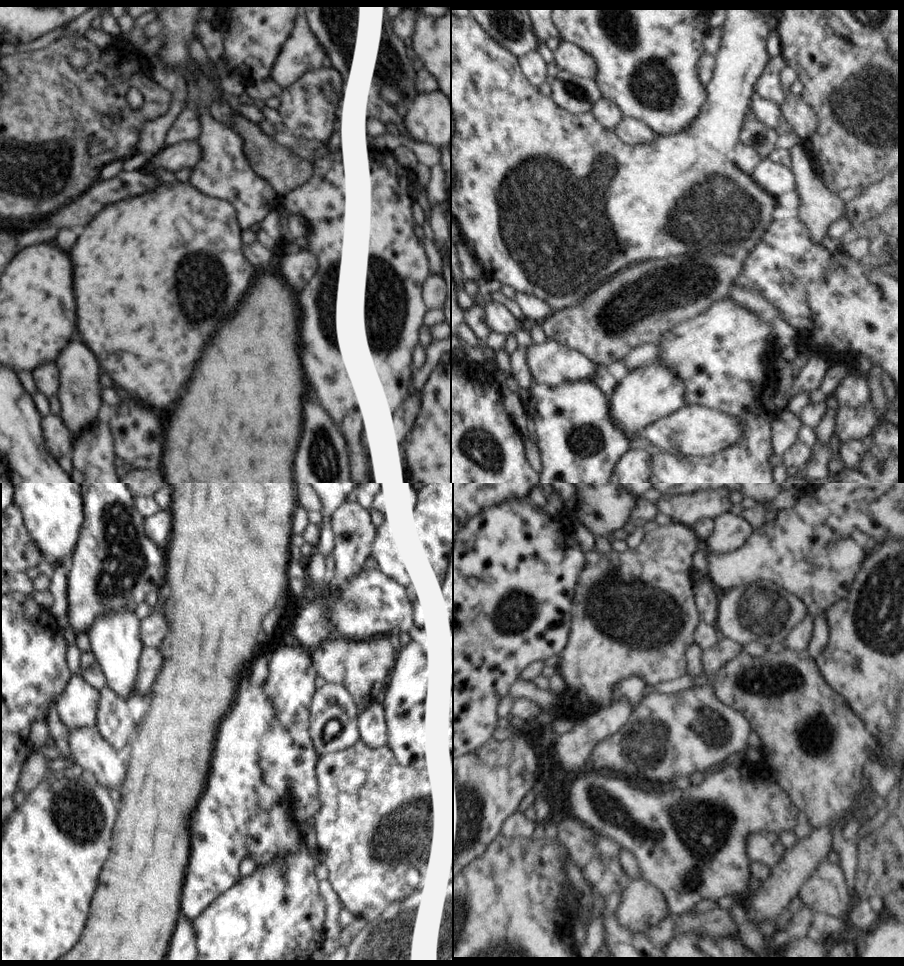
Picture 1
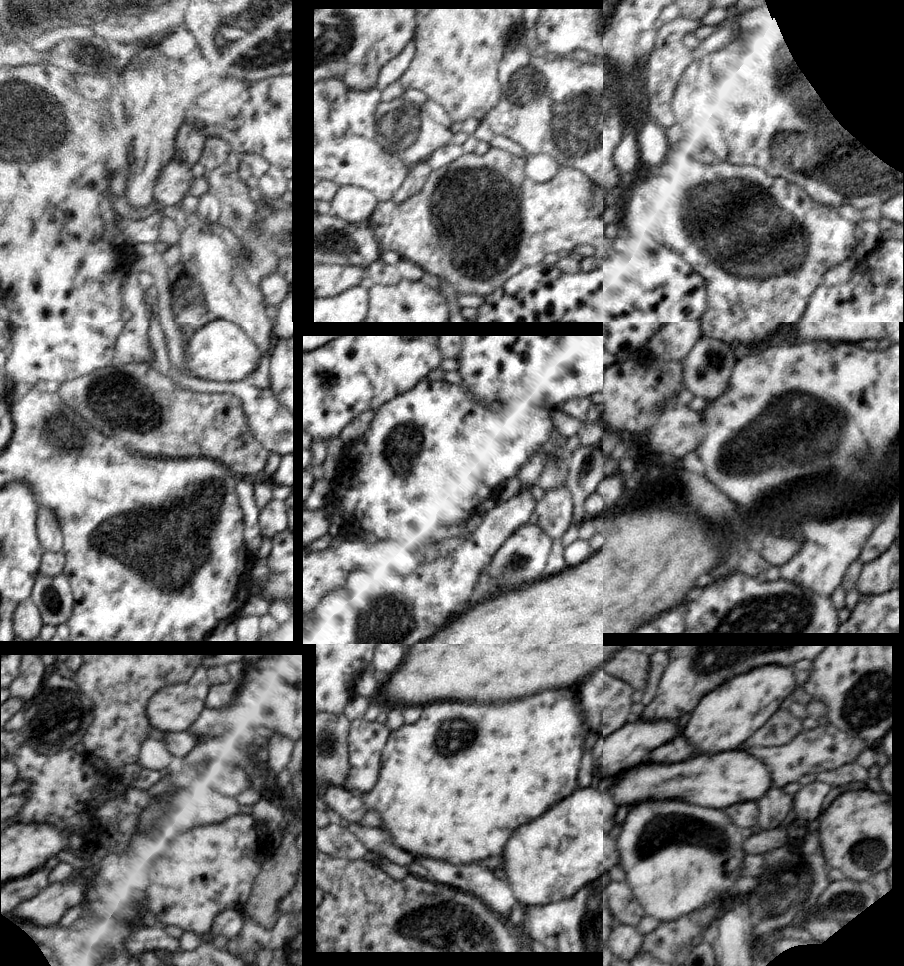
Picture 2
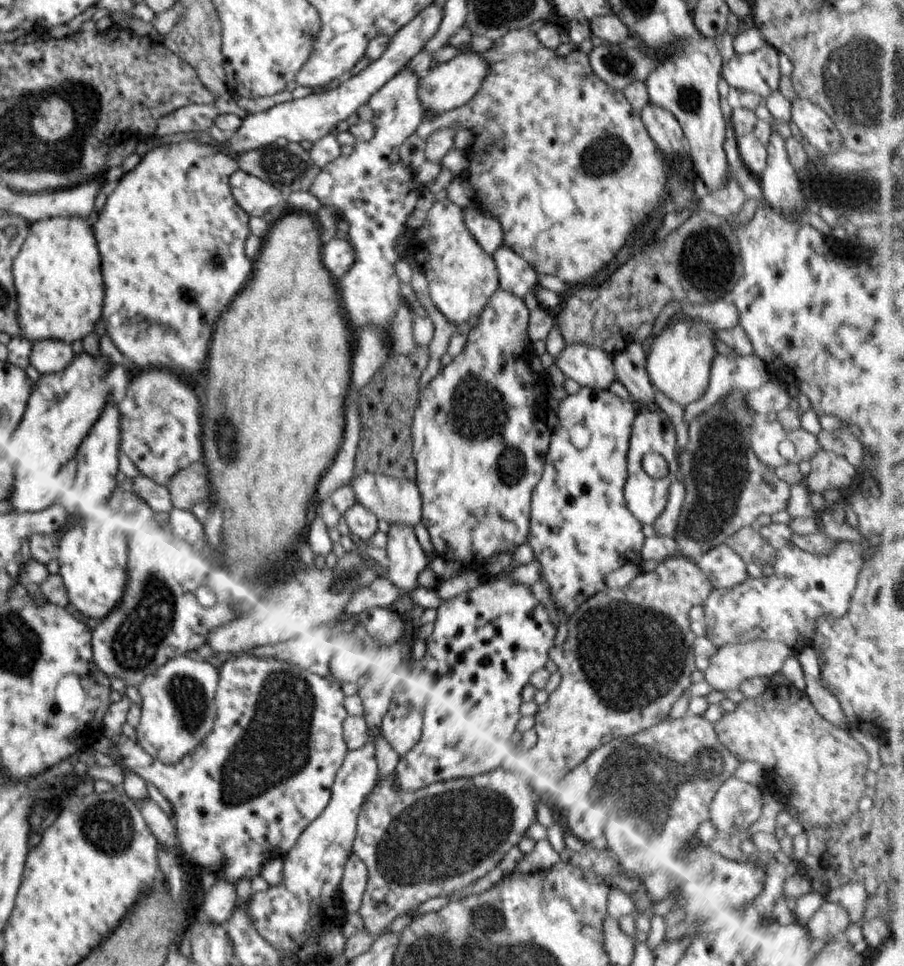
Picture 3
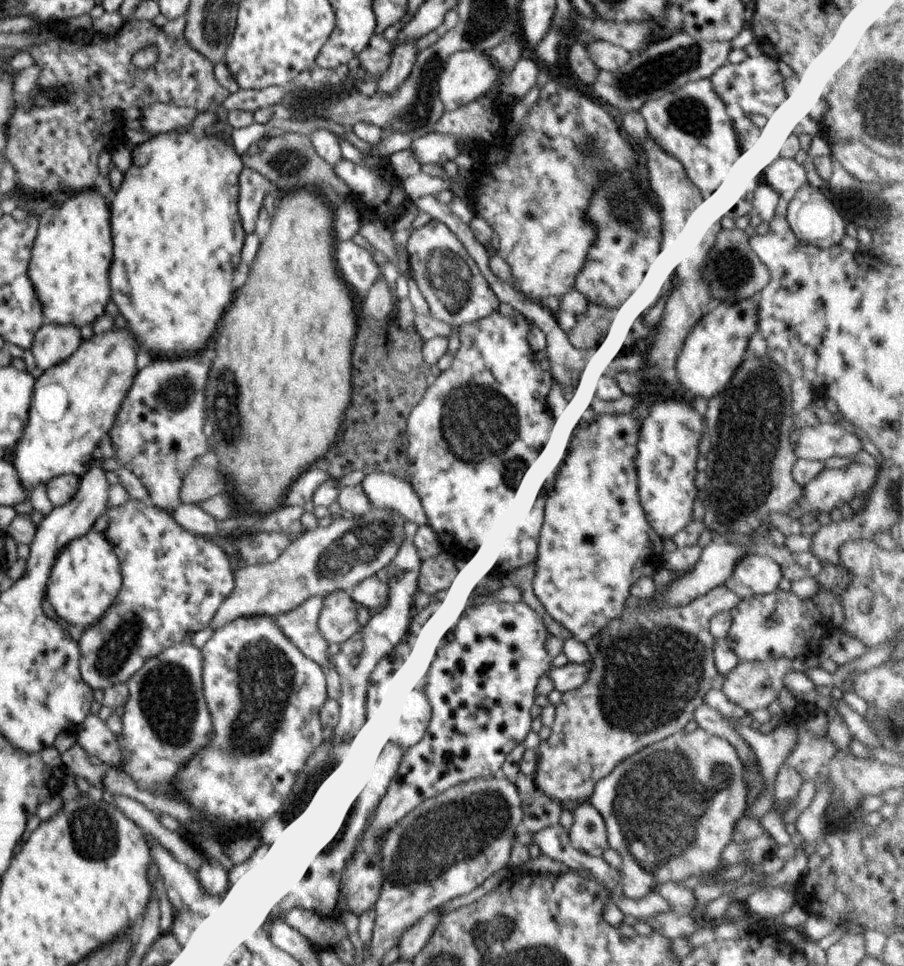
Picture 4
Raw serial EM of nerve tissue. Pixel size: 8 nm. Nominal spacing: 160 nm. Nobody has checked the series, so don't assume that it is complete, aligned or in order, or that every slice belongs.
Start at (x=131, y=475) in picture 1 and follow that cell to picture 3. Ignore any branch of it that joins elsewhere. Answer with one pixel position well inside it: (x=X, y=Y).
(x=191, y=486)

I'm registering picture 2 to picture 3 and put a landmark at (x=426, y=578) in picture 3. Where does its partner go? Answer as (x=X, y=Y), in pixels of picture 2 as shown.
(x=543, y=431)

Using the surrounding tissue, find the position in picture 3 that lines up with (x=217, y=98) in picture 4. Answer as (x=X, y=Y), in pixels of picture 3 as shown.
(x=213, y=104)

